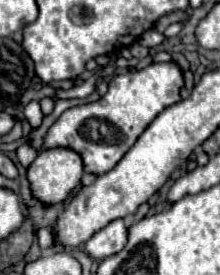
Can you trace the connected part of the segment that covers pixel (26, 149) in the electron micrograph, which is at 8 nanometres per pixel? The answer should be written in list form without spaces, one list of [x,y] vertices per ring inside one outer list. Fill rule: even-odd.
[[[30,140],[24,142],[24,144],[16,150],[16,154],[18,154],[18,160],[20,160],[20,164],[22,164],[24,168],[28,168],[28,166],[32,164],[32,160],[36,158],[36,150],[32,148],[32,142],[30,142]]]

